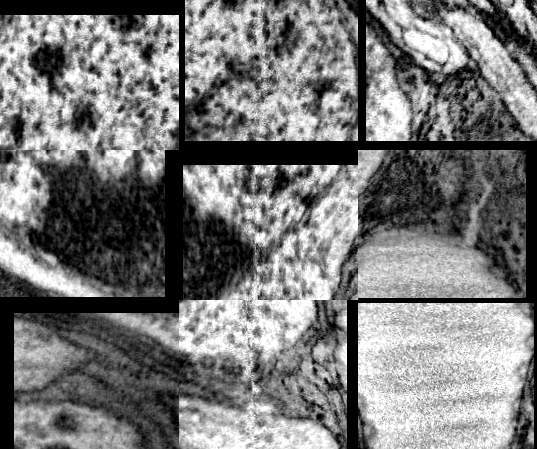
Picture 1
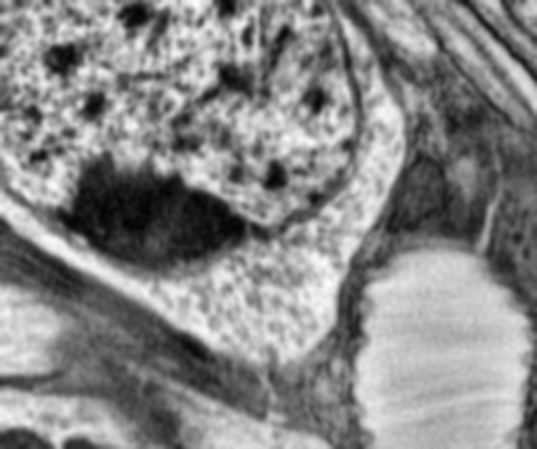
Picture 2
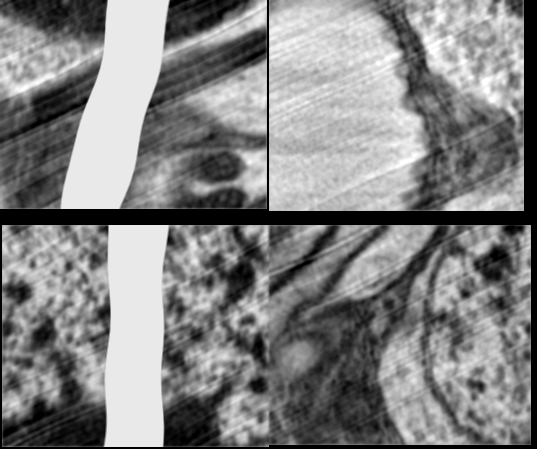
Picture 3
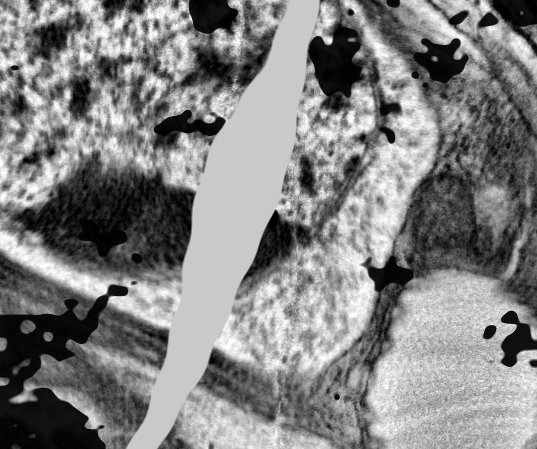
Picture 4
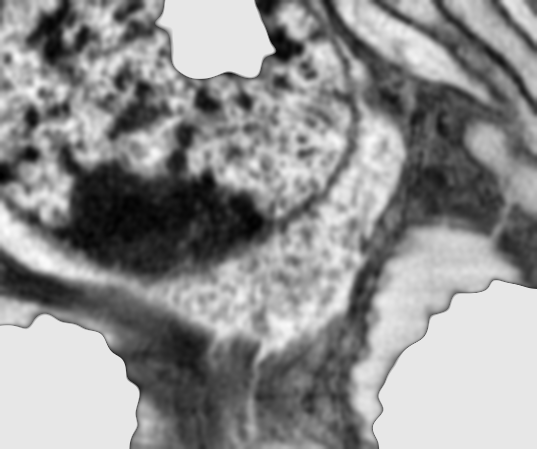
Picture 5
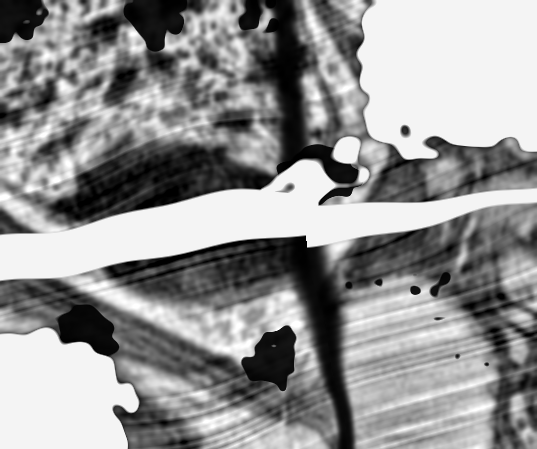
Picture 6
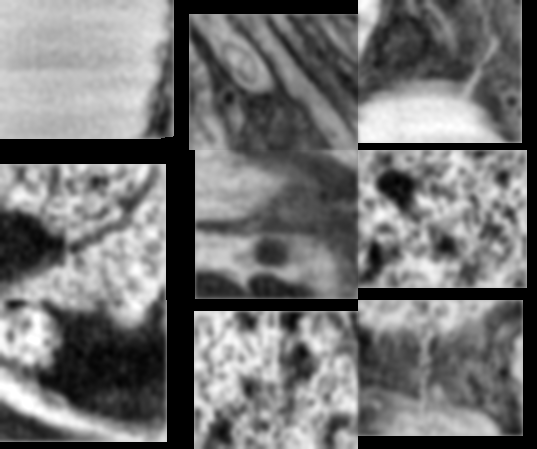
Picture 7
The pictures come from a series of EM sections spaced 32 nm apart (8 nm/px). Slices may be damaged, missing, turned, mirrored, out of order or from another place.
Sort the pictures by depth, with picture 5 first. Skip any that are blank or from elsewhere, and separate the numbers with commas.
5, 3, 7, 1, 2, 4, 6

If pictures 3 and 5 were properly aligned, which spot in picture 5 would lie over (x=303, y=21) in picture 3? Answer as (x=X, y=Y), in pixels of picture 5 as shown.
(x=466, y=266)

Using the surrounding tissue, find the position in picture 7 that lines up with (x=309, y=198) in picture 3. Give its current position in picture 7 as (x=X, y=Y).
(x=81, y=121)

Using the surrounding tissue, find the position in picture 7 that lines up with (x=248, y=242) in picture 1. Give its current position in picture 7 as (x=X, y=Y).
(x=58, y=233)

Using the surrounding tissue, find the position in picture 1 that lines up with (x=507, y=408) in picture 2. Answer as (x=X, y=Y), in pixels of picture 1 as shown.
(x=497, y=423)

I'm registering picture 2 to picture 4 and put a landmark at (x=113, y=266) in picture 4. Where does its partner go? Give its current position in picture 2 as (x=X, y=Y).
(x=150, y=267)

